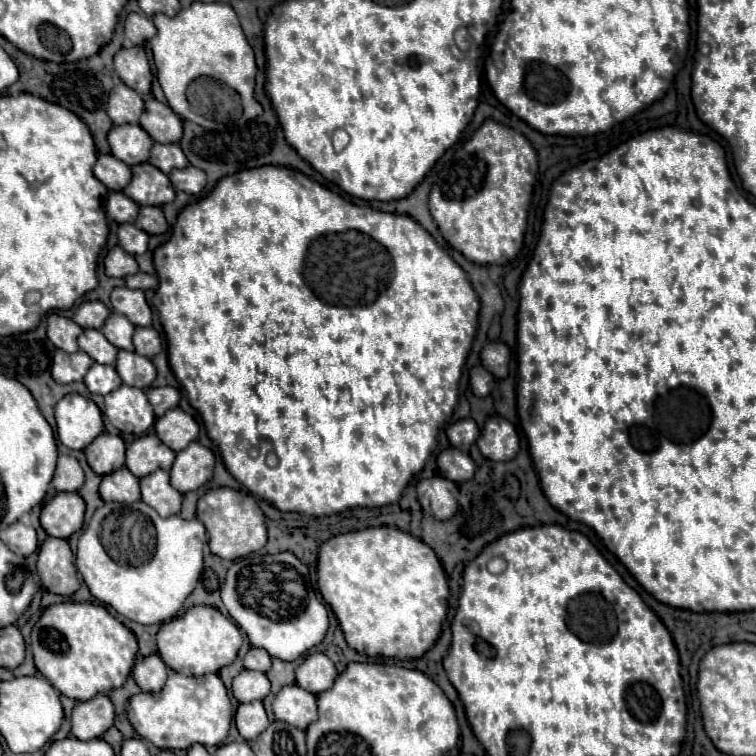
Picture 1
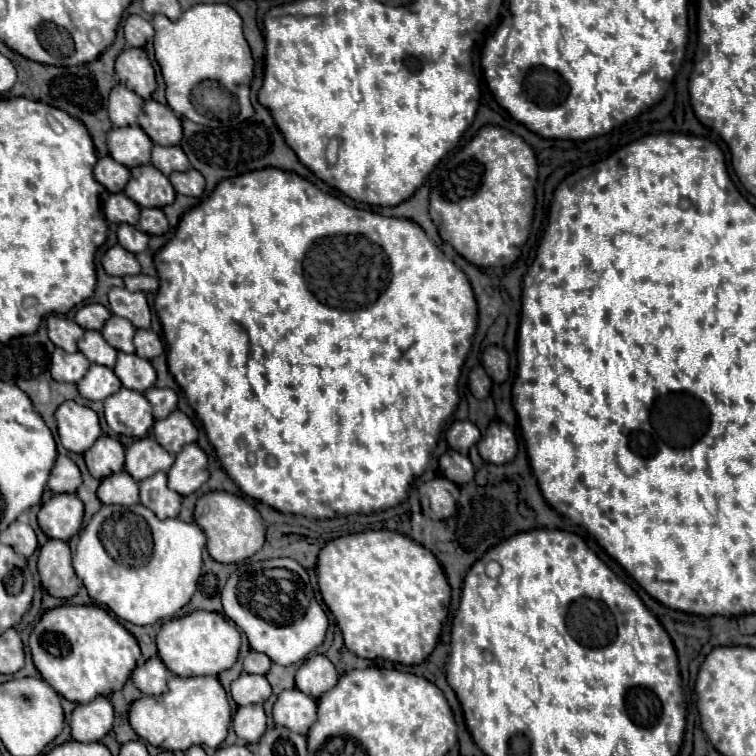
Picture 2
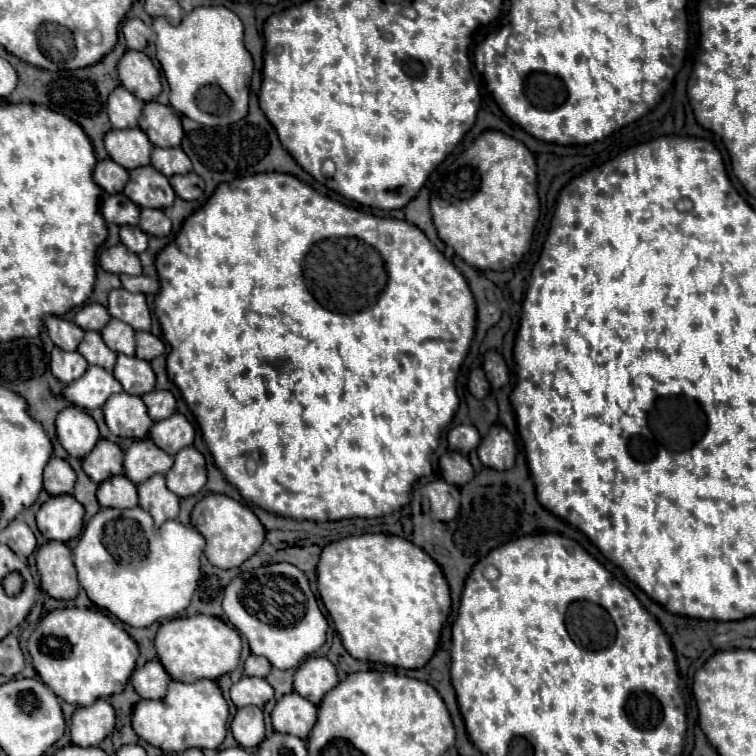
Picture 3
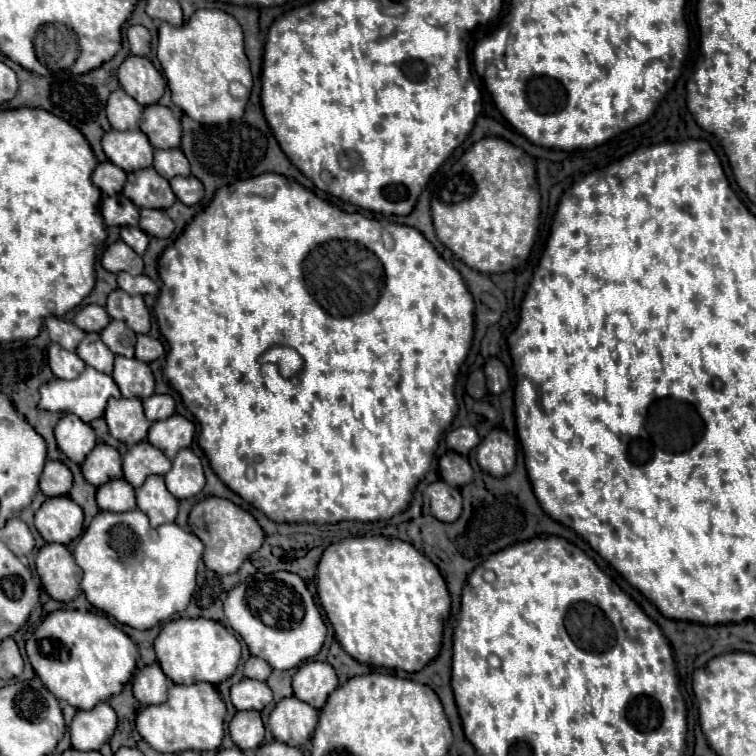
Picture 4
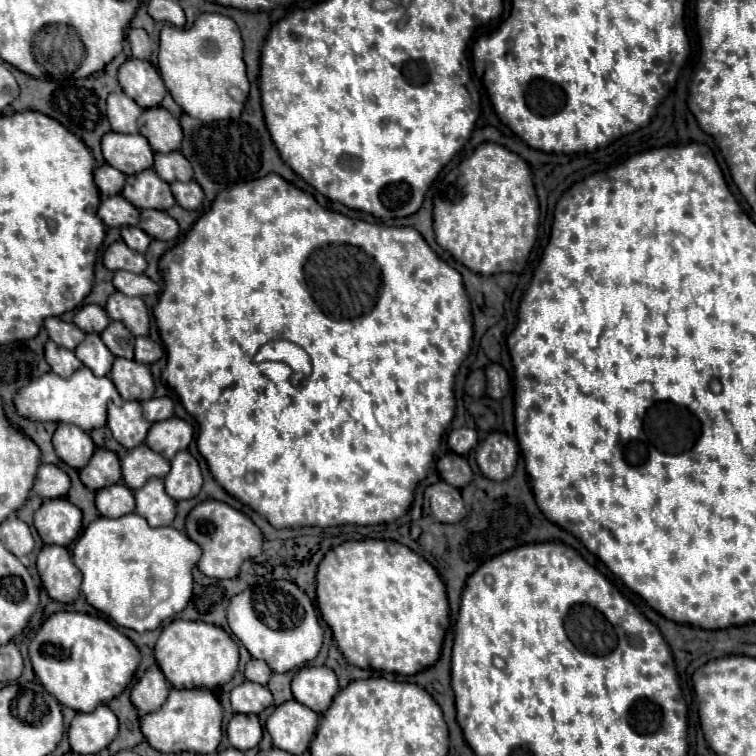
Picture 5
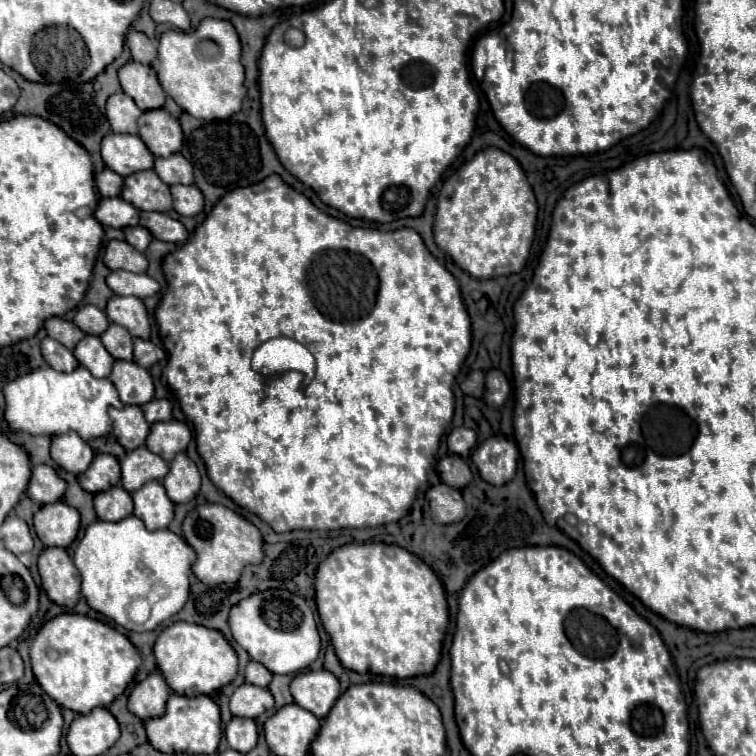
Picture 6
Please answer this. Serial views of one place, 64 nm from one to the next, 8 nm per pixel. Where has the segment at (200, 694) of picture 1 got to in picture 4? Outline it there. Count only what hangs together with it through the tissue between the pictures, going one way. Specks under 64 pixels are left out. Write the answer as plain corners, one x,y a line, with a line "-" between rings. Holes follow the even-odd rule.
200,682
192,686
174,684
168,692
168,700
156,708
144,708
138,712
136,730
140,736
162,754
178,754
184,750
208,752
222,744
226,706
212,684

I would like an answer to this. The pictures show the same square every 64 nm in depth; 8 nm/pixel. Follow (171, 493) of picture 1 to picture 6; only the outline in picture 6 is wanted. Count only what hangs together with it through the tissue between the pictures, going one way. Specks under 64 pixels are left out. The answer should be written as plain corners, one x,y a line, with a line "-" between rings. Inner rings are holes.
158,480
144,484
132,492
134,516
140,518
148,530
164,530
174,518
174,504
168,500
164,486

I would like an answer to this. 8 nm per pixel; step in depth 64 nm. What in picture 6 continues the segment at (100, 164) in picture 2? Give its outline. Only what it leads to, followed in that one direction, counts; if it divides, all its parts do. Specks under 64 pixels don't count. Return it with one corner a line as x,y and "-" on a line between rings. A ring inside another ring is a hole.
102,170
96,174
96,188
100,192
100,196
104,198
112,198
112,196
120,196
120,188
122,188
122,178
112,172
112,170

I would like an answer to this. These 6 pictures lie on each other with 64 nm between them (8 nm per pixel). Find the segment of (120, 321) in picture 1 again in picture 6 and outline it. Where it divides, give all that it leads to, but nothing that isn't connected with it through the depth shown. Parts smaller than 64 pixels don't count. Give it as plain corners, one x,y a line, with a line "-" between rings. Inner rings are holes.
110,324
108,330
100,336
104,348
112,354
116,360
132,360
132,342
134,338
130,332
118,324

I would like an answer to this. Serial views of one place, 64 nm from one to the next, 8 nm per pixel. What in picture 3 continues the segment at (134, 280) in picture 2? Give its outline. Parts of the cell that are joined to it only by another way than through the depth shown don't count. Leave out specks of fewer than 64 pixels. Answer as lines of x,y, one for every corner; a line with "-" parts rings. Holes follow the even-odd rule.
120,274
120,282
128,292
142,292
142,294
156,294
160,284
158,280
150,278
150,276
128,276
128,274

